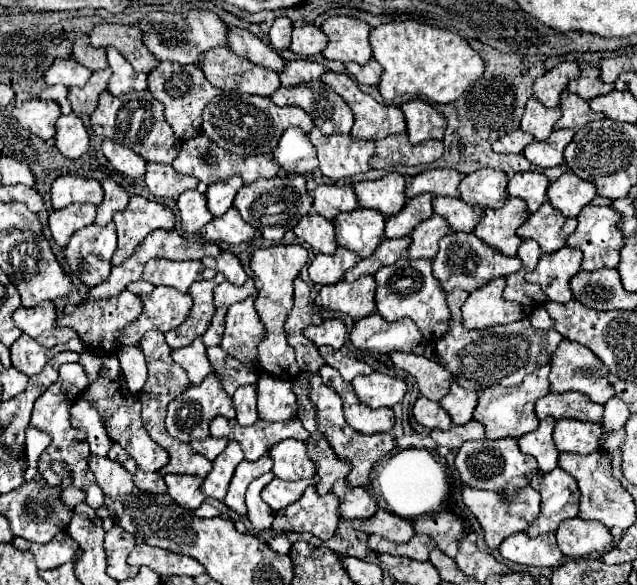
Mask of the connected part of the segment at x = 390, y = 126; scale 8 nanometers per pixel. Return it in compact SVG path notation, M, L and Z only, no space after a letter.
M326 71L322 81L352 107L354 127L350 135L356 139L384 139L388 135L406 133L406 119L402 109L374 101L370 95L362 93L348 75Z

